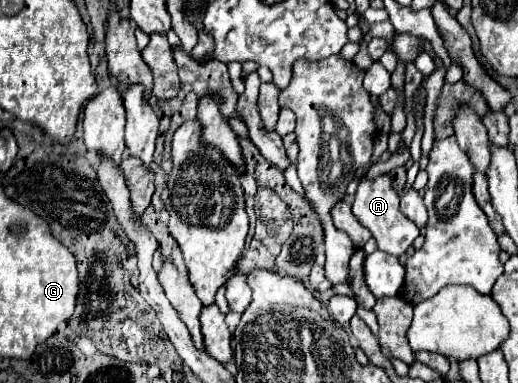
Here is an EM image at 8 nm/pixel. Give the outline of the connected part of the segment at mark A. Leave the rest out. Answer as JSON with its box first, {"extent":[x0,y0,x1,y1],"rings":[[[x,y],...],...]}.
{"extent":[352,173,420,257],"rings":[[[388,173],[378,175],[376,179],[360,179],[356,199],[352,203],[352,213],[364,227],[370,229],[372,237],[378,241],[378,249],[384,253],[392,253],[396,257],[406,253],[412,241],[420,235],[420,229],[412,221],[408,221],[406,215],[400,211],[400,195],[392,189],[392,179]]]}

